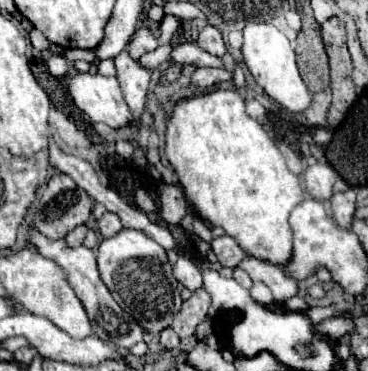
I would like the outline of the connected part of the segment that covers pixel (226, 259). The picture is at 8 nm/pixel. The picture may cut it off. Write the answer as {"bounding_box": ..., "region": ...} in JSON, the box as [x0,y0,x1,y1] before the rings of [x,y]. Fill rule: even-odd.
{"bounding_box":[211,236,247,268],"region":[[[229,236],[215,238],[211,242],[211,248],[213,248],[213,252],[215,252],[215,256],[217,256],[217,260],[219,260],[221,266],[231,266],[233,268],[233,266],[237,266],[247,256],[239,248],[239,244],[233,238],[229,238]]]}

